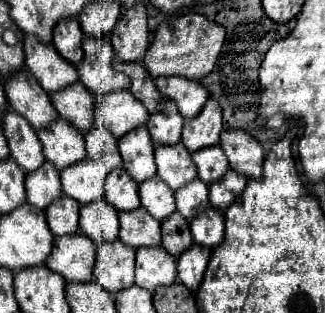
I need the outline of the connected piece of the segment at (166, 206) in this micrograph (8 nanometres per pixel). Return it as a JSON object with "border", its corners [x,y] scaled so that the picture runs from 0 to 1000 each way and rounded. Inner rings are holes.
{"border":[[[483,562],[428,588],[428,633],[434,658],[446,658],[452,677],[483,703],[502,703],[538,677],[532,607]]]}

